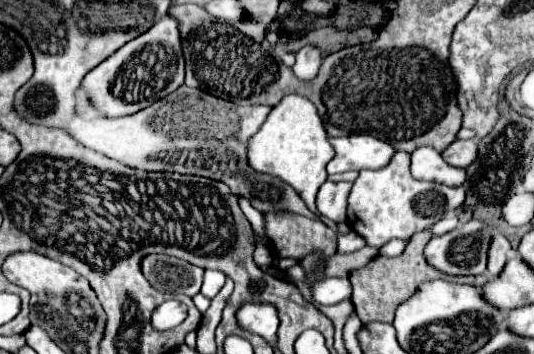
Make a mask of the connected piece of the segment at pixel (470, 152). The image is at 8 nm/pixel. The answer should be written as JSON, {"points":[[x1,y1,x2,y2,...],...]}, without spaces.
{"points":[[453,141,445,151,441,151,441,157,453,167,467,167,477,157,477,141]]}

